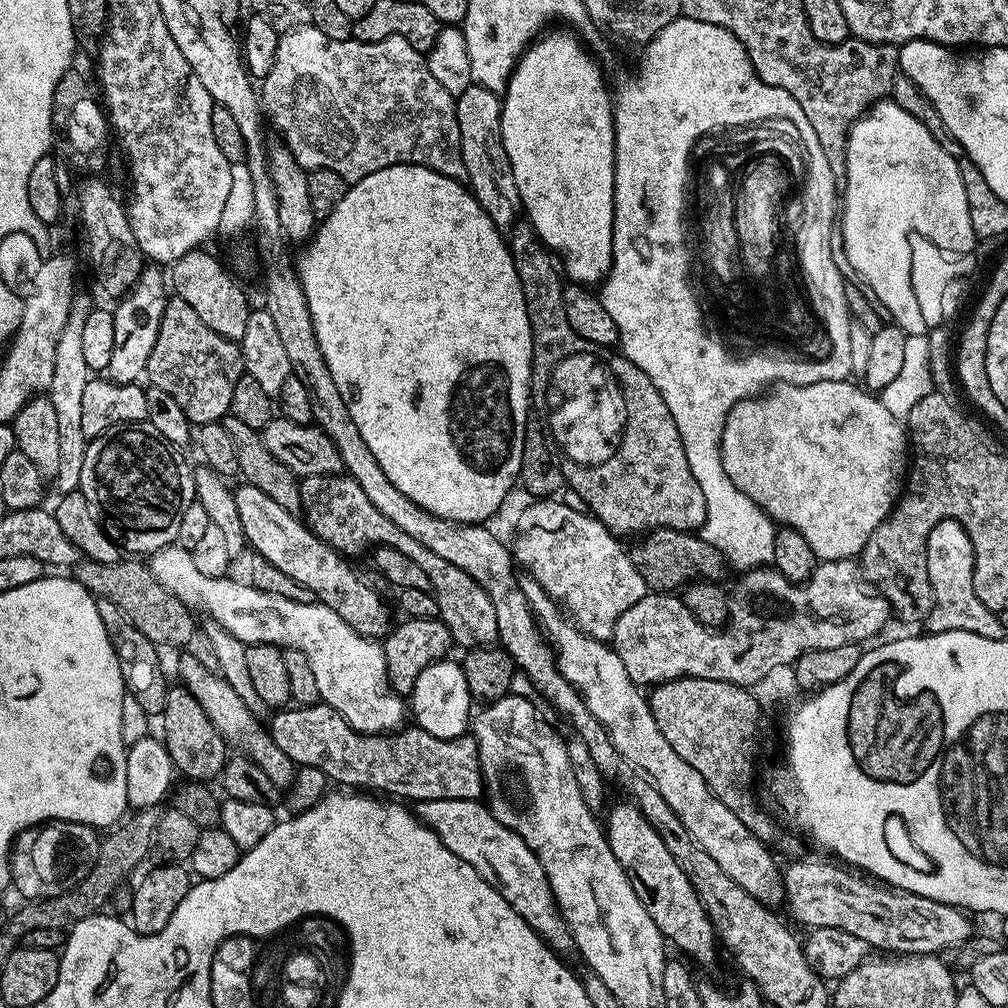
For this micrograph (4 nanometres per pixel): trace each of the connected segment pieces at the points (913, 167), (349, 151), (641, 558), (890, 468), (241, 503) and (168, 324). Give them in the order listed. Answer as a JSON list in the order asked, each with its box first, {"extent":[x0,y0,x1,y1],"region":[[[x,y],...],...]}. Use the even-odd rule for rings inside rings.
[{"extent":[838,102,978,336],"region":[[[877,102],[853,124],[848,132],[848,145],[844,155],[844,170],[842,173],[842,215],[838,220],[838,230],[844,236],[846,246],[846,256],[850,260],[850,265],[857,272],[863,287],[874,297],[875,303],[890,317],[891,323],[896,324],[907,332],[909,336],[927,336],[930,325],[926,318],[922,318],[922,309],[918,307],[918,298],[914,295],[914,286],[910,278],[910,242],[909,236],[917,232],[922,234],[927,240],[934,242],[936,248],[949,254],[964,254],[960,252],[972,252],[978,245],[978,237],[974,234],[974,226],[970,226],[970,206],[966,202],[966,186],[962,186],[962,174],[960,173],[959,159],[951,156],[942,145],[936,141],[936,136],[915,116],[912,112],[907,112],[900,104],[888,104],[889,102]]]},{"extent":[262,26,467,182],"region":[[[311,26],[294,28],[289,32],[283,33],[278,42],[278,54],[274,54],[274,70],[266,74],[262,81],[262,108],[266,113],[266,120],[281,132],[283,143],[287,144],[290,154],[298,162],[298,166],[313,172],[319,168],[334,170],[343,180],[355,182],[366,178],[366,174],[374,174],[383,168],[398,166],[399,164],[413,164],[434,170],[446,178],[467,181],[466,162],[462,162],[462,142],[458,134],[458,114],[456,113],[456,97],[449,92],[436,79],[434,74],[430,74],[425,53],[414,50],[406,38],[391,36],[382,42],[362,42],[361,40],[335,40],[326,38],[322,30]]]},{"extent":[630,528,726,594],"region":[[[656,528],[652,532],[643,533],[633,544],[636,545],[631,545],[630,555],[634,566],[653,592],[672,594],[698,579],[716,582],[726,569],[724,555],[696,532]]]},{"extent":[720,379,910,562],"region":[[[851,379],[819,380],[813,384],[781,382],[769,387],[763,394],[740,400],[728,411],[720,439],[722,466],[726,470],[730,482],[734,482],[734,486],[738,486],[738,490],[742,490],[742,494],[749,496],[767,516],[772,517],[777,525],[798,530],[798,534],[802,534],[806,538],[806,542],[810,542],[810,550],[814,550],[817,561],[820,562],[851,560],[859,557],[860,553],[864,551],[870,534],[874,534],[877,526],[892,513],[892,507],[900,498],[906,479],[906,469],[910,464],[910,441],[906,435],[905,425],[897,420],[894,414],[890,414],[890,410],[886,410],[879,395],[865,390],[859,383],[856,383],[857,385],[852,383]]]},{"extent":[234,482,394,638],"region":[[[247,482],[235,485],[234,493],[238,504],[238,518],[242,518],[244,539],[247,547],[252,548],[251,551],[255,555],[266,558],[266,562],[270,562],[273,566],[278,566],[278,570],[282,570],[282,574],[287,574],[289,578],[294,578],[294,582],[314,590],[317,601],[330,606],[330,610],[334,610],[334,614],[338,614],[338,618],[342,618],[342,622],[346,622],[346,626],[350,626],[358,634],[383,638],[392,631],[394,619],[392,620],[393,609],[390,604],[390,609],[388,609],[387,602],[362,577],[352,573],[352,568],[348,565],[351,563],[339,552],[334,551],[325,540],[318,539],[297,513],[282,510],[282,506],[278,506],[278,502],[274,502],[274,498],[262,494],[262,490],[258,490],[258,486]]]},{"extent":[146,295,245,426],"region":[[[169,295],[166,310],[162,310],[162,324],[158,326],[158,338],[154,338],[154,350],[150,350],[150,362],[146,380],[149,385],[158,390],[166,390],[178,406],[182,406],[182,414],[194,426],[201,424],[214,424],[223,421],[224,417],[232,411],[234,386],[238,378],[245,375],[241,345],[235,340],[222,338],[222,334],[214,334],[197,312],[187,302],[182,302],[178,295]]]}]

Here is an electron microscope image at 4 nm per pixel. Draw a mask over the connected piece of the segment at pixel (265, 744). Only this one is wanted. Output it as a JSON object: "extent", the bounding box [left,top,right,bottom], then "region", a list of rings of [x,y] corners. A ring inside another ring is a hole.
{"extent":[179,654,298,790],"region":[[[187,654],[181,656],[179,683],[186,690],[190,690],[190,694],[194,694],[194,698],[198,698],[202,710],[206,710],[206,716],[210,718],[210,722],[214,722],[218,734],[222,734],[229,749],[250,758],[250,762],[254,762],[254,766],[259,766],[263,773],[270,778],[270,782],[274,782],[274,786],[278,786],[281,790],[287,790],[295,780],[298,766],[279,746],[274,746],[272,736],[269,735],[265,725],[256,721],[259,720],[257,713],[250,711],[246,702],[242,702],[242,698],[238,698],[234,686],[230,686],[230,682],[226,682],[223,676],[217,672],[206,670],[206,666],[202,666],[202,662],[198,662],[198,658]]]}

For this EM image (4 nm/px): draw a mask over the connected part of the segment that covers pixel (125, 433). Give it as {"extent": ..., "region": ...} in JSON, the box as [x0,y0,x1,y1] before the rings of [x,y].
{"extent":[79,422,196,554],"region":[[[147,422],[110,426],[110,430],[88,441],[86,458],[82,458],[79,490],[98,513],[105,534],[125,553],[151,554],[176,543],[182,514],[196,498],[193,465],[188,465],[180,452],[183,451],[175,444],[167,444],[162,434],[158,434],[158,430],[154,430],[154,426]]]}

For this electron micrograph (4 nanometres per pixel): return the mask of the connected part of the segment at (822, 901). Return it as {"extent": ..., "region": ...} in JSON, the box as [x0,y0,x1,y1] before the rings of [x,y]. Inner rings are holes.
{"extent":[782,859,974,954],"region":[[[793,859],[789,863],[792,865],[788,869],[786,867],[783,869],[782,883],[786,905],[788,904],[789,910],[792,911],[793,918],[798,923],[805,924],[805,929],[834,926],[834,930],[847,930],[849,934],[862,938],[862,942],[866,942],[869,949],[879,950],[884,954],[938,954],[944,948],[962,943],[973,935],[974,929],[972,929],[971,922],[968,921],[969,913],[955,908],[953,904],[934,902],[930,898],[922,898],[918,894],[881,886],[836,862],[827,864],[824,860],[804,859]]]}

